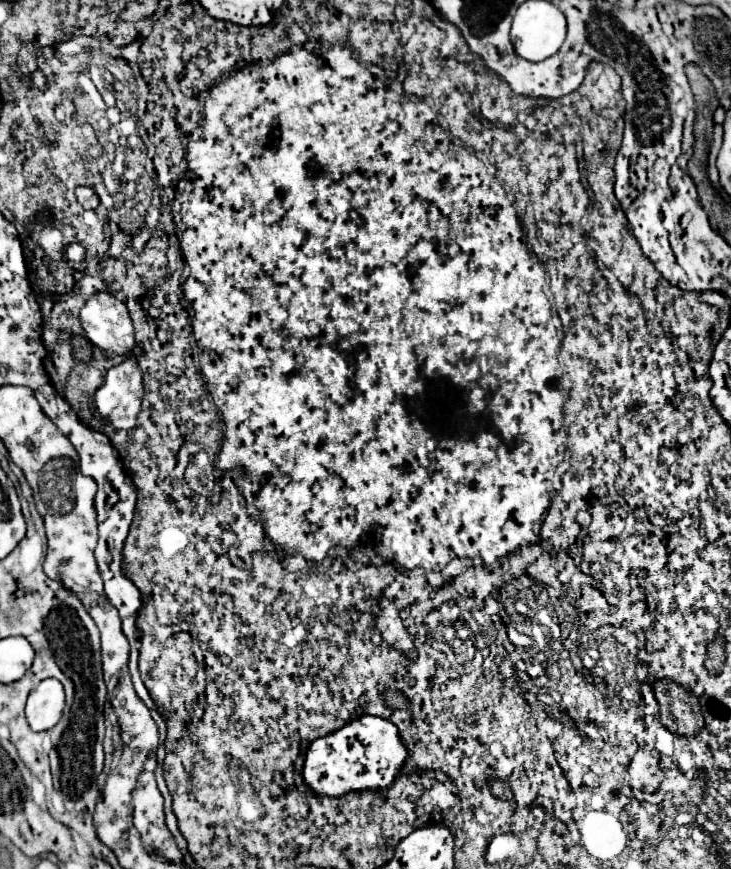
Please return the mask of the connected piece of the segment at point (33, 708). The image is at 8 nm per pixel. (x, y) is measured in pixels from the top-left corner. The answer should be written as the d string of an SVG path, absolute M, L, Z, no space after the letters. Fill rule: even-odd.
M55 678L43 680L29 694L27 706L25 706L25 716L31 730L43 732L53 728L61 718L63 704L65 704L65 694L63 694L61 682Z

